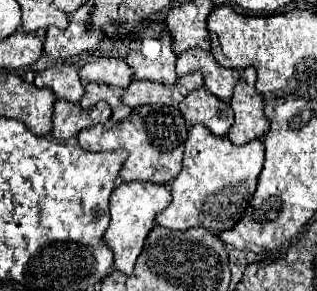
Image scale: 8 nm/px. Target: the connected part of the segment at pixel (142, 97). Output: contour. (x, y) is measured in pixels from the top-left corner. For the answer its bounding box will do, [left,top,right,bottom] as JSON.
[123,73,203,107]

